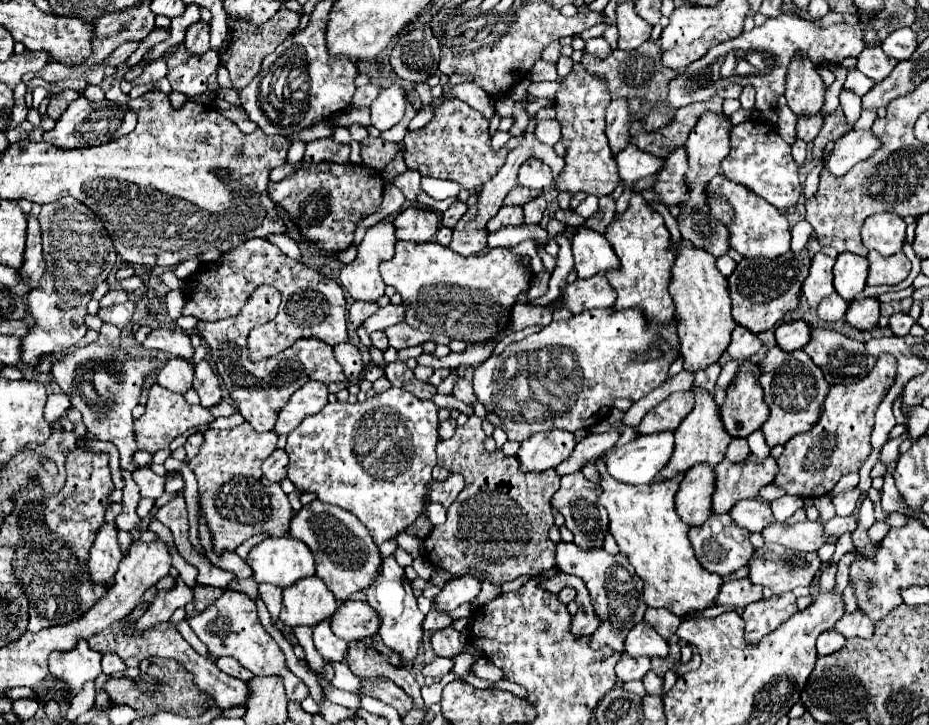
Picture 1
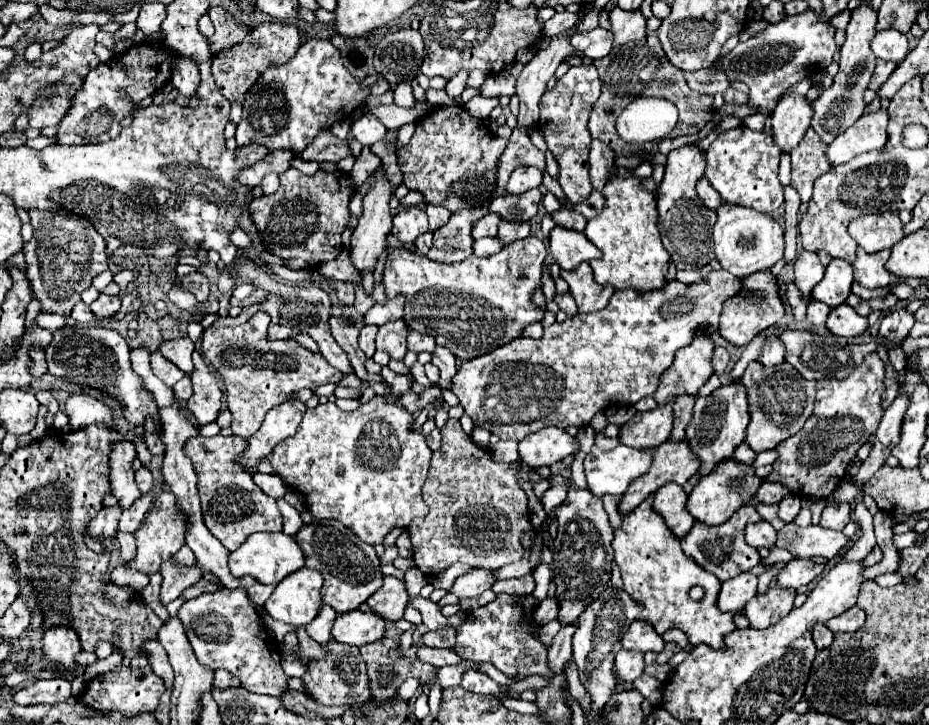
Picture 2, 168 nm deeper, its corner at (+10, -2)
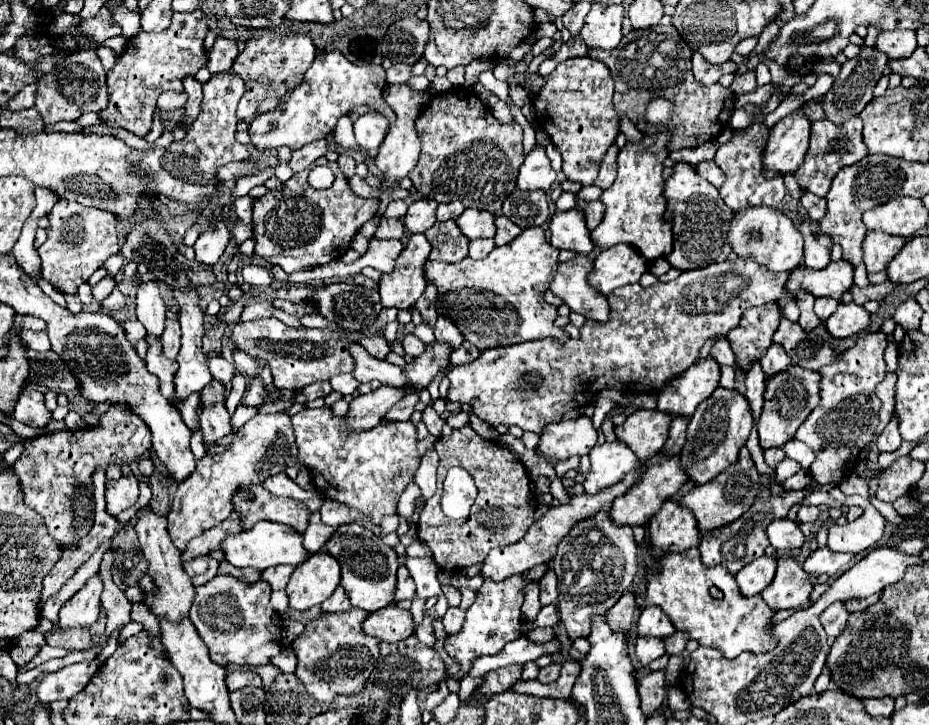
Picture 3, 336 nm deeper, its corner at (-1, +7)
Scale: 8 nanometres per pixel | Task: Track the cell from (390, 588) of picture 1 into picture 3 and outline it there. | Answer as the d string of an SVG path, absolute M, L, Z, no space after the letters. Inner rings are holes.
M399 566L397 570L397 592L395 592L395 600L405 600L405 598L413 598L415 596L415 582L409 574L409 570L405 566Z

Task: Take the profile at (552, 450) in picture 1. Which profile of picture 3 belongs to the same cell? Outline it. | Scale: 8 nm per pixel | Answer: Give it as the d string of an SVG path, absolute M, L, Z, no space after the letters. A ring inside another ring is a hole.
M577 416L571 420L561 420L549 424L541 438L537 450L549 460L567 460L571 456L589 454L597 442L597 430L589 416Z

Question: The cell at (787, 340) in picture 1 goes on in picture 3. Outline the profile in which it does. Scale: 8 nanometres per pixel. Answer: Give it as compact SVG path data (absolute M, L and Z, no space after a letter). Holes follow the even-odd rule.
M771 344L771 348L761 358L761 368L765 372L765 378L775 376L775 374L787 370L789 366L791 366L791 358L787 356L787 352L779 344Z

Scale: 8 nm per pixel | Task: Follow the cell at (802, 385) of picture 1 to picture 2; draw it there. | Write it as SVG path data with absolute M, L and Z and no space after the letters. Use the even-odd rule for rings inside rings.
M750 361L748 369L742 375L742 383L748 391L748 405L752 417L746 429L746 443L756 453L774 449L784 439L796 435L802 429L804 421L812 415L816 381L800 377L800 373L792 369L792 365L788 365L786 361L772 369L764 369L760 361Z

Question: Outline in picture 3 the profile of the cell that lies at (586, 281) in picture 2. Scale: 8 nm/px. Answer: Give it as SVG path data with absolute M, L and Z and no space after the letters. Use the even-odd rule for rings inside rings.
M617 244L615 248L607 248L599 254L593 272L589 274L589 284L607 296L619 286L639 282L643 272L647 272L643 256L639 256L639 252L629 244Z

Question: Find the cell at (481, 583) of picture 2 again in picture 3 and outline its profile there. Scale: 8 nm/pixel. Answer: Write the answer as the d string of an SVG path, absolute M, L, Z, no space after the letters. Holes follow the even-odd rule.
M643 462L639 464L639 468L635 468L635 472L627 472L627 476L623 476L623 480L619 484L613 484L611 488L603 488L603 492L597 492L597 494L577 494L577 496L571 496L571 500L567 504L559 504L559 506L551 506L547 510L547 514L537 520L527 536L523 536L523 540L511 544L511 546L505 546L505 548L493 548L483 564L483 570L481 574L485 578L491 578L491 580L505 580L509 576L515 576L515 574L523 574L527 570L531 570L533 566L539 566L539 564L547 564L555 558L557 554L557 544L563 540L563 536L567 536L567 532L571 532L571 528L579 522L579 520L585 520L585 518L591 518L595 516L597 512L601 510L609 510L611 502L617 498L617 496L623 496L639 478L641 474L641 468L643 468Z

